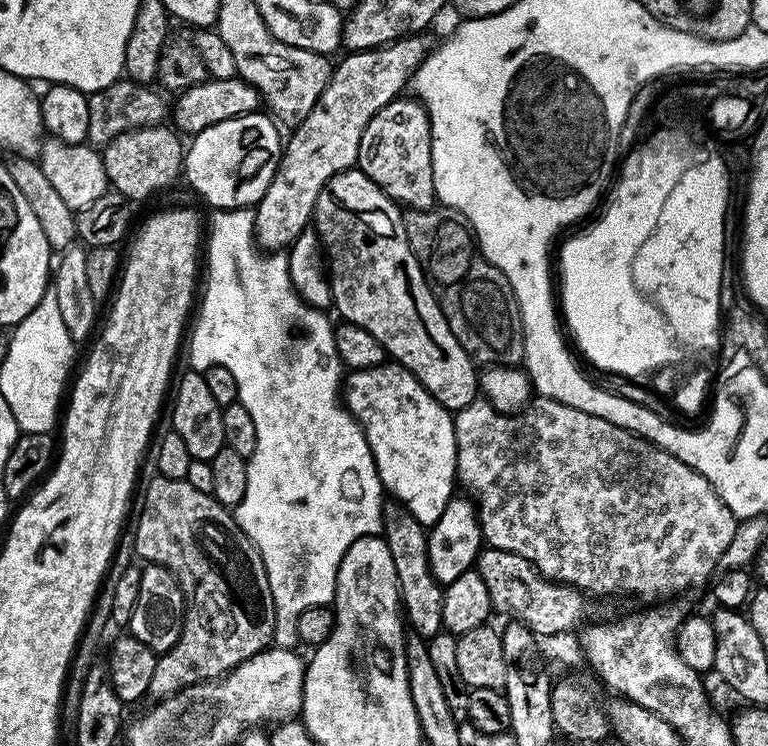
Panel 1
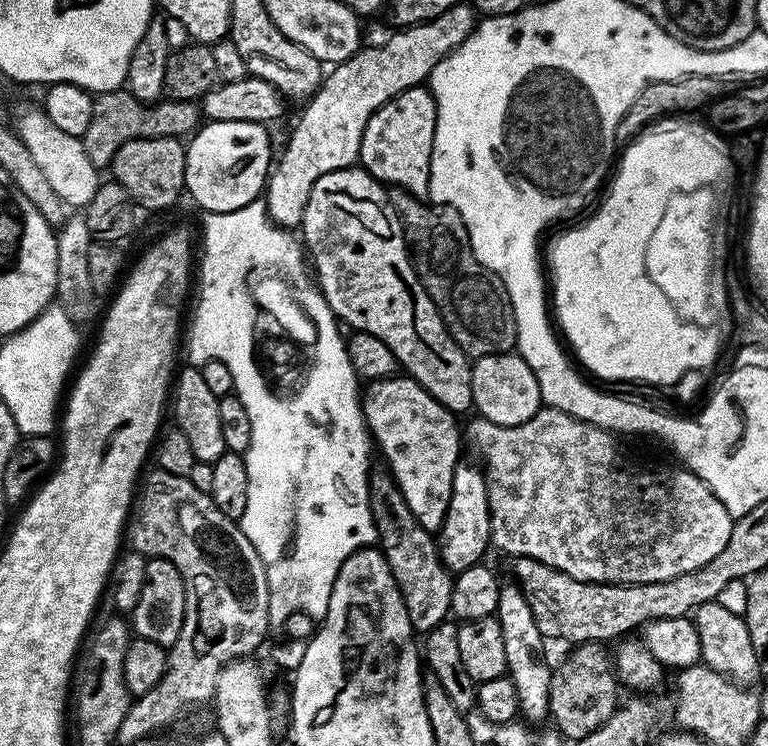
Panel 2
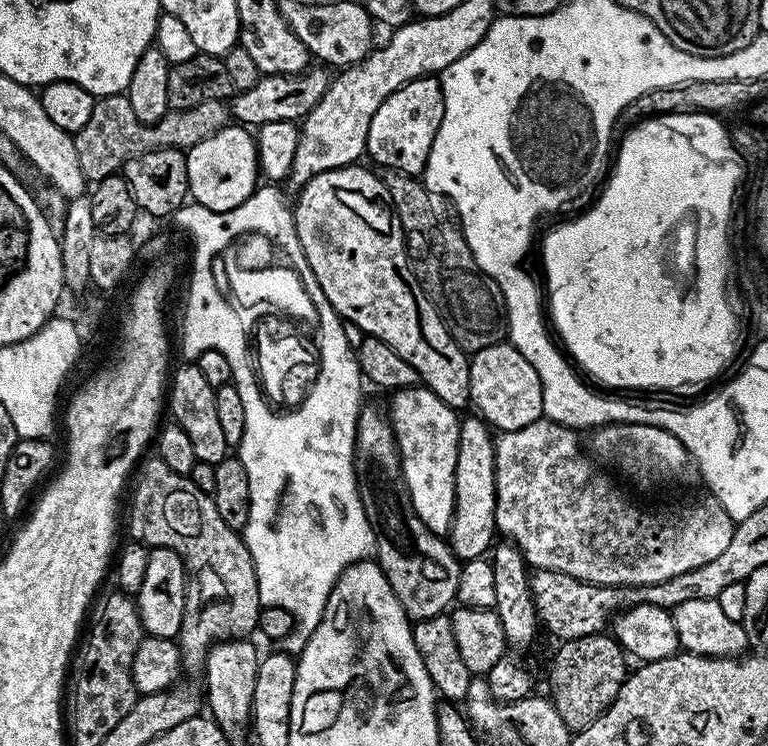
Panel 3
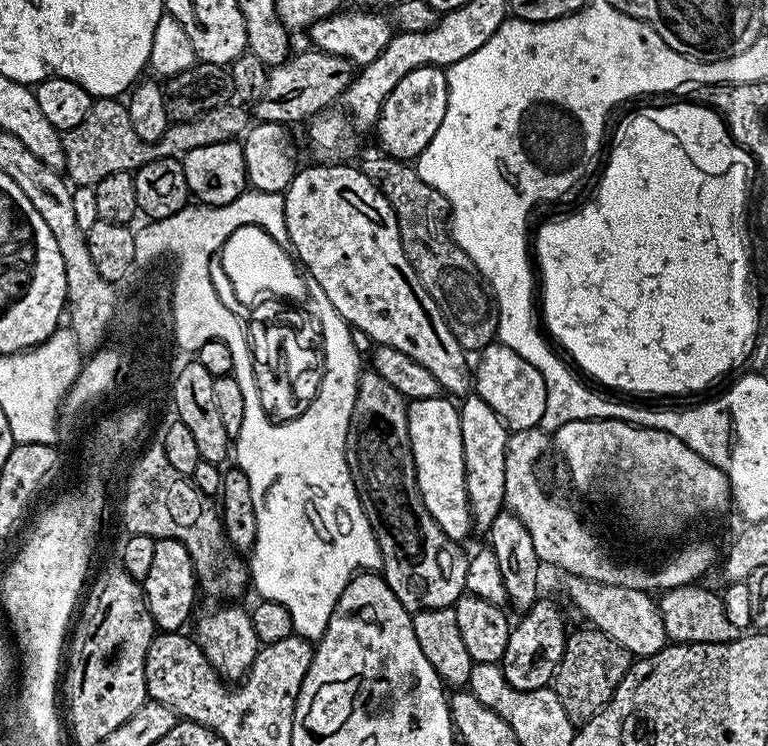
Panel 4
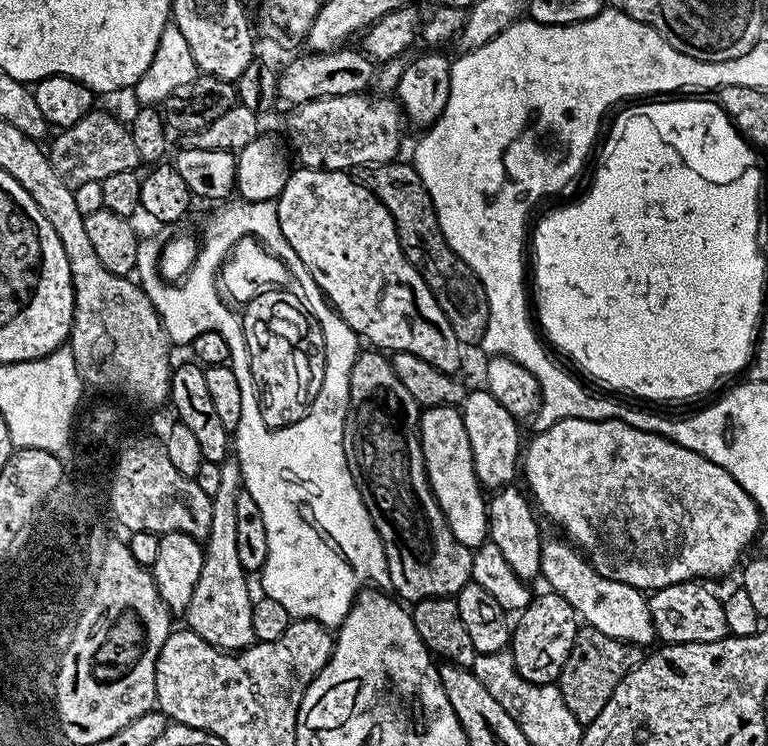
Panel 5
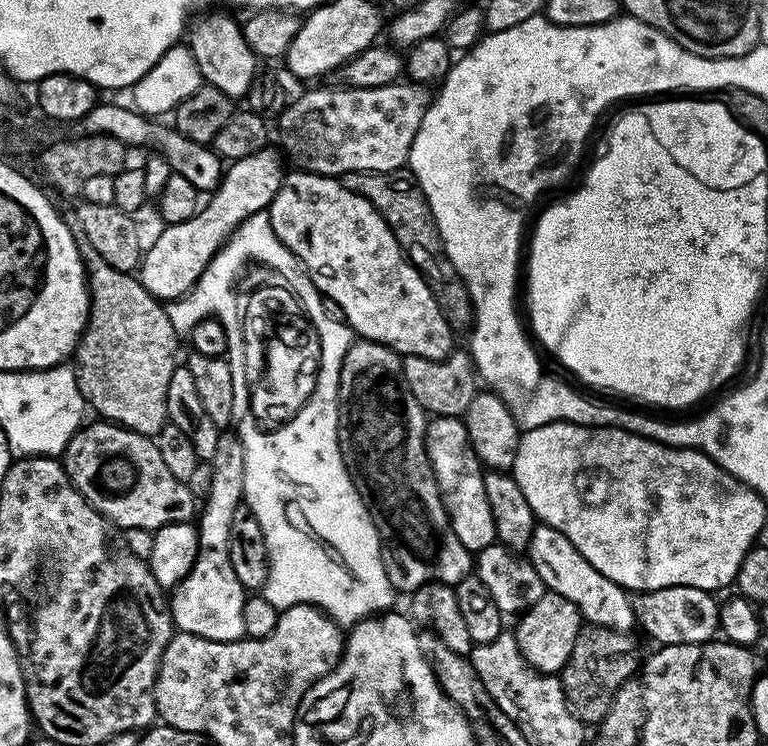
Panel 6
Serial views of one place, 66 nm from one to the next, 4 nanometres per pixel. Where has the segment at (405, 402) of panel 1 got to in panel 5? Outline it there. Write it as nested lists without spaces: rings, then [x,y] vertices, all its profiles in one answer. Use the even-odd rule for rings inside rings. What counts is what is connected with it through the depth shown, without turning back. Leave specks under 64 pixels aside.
[[[447,404],[426,408],[420,414],[420,445],[424,455],[424,465],[428,475],[428,485],[432,487],[434,498],[458,542],[473,550],[488,540],[488,500],[485,489],[480,487],[474,474],[474,454],[470,454],[470,438],[466,438],[466,426],[462,422],[459,407]]]

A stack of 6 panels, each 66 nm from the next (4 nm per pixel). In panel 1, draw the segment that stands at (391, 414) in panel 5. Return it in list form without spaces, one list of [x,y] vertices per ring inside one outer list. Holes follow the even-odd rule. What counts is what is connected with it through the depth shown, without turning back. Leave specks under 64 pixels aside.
[[[388,502],[384,505],[384,527],[382,535],[390,554],[394,557],[394,570],[398,570],[400,603],[407,627],[426,641],[436,636],[443,628],[442,602],[444,588],[434,578],[428,561],[428,532],[425,525],[417,522],[403,504]]]

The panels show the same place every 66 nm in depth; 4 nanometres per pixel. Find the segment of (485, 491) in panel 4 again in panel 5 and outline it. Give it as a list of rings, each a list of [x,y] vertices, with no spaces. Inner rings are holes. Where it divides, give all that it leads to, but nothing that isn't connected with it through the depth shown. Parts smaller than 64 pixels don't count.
[[[469,391],[459,405],[466,438],[470,438],[470,454],[474,454],[474,474],[485,490],[506,488],[517,479],[522,464],[522,440],[518,420],[490,391]]]

